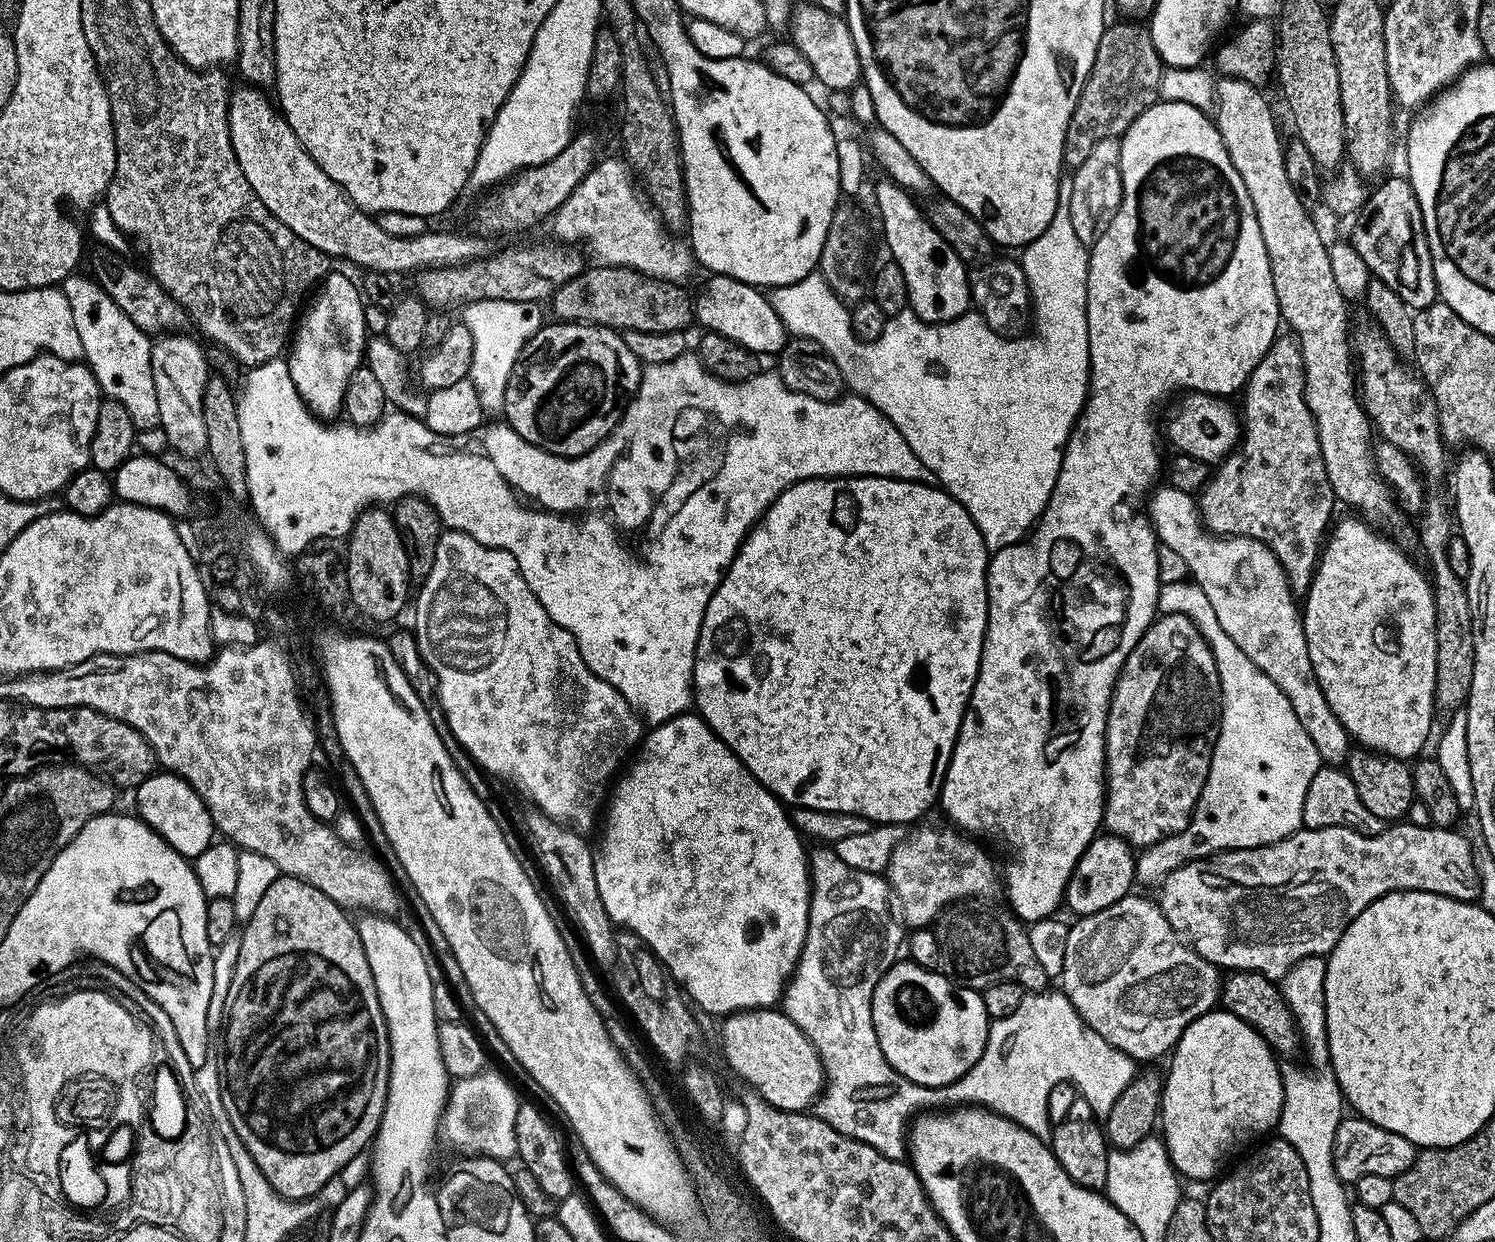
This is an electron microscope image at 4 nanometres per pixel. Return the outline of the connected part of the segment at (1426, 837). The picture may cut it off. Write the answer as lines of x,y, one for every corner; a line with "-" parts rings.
1408,826
1405,828
1405,832
1391,832
1391,830
1385,830
1378,836
1364,836
1360,832
1355,832
1349,828
1309,828
1307,830
1295,832
1292,836
1287,836
1278,842
1267,844
1266,846
1258,846
1257,848
1234,848
1227,852
1216,852
1212,856
1205,856
1202,860
1191,860
1188,864
1180,865
1180,867
1175,868
1169,876
1166,876
1163,880
1159,881
1158,889
1160,888
1160,900
1158,899
1158,907
1160,913
1166,918
1166,922
1175,930
1176,935
1190,945
1192,951
1200,957
1205,965
1217,964
1218,967
1224,968
1223,970
1227,970
1228,972
1261,972
1262,975
1268,977
1269,980
1276,982
1284,977
1284,975
1288,973
1295,964
1302,962
1308,956
1327,957
1328,953
1332,951
1332,947
1338,942
1338,938
1346,930
1346,926
1350,926
1350,922
1354,918
1358,918
1358,914
1362,914
1362,910
1366,910
1366,906
1370,906
1370,902
1374,902
1386,894
1390,894
1391,892
1433,892
1439,896
1454,898
1456,901
1469,901
1472,897
1477,895
1477,892
1479,891
1479,875
1473,870
1474,862
1473,860
1471,862
1472,854
1470,852
1472,846
1466,837
1458,834
1458,831
1455,829
1447,829
1443,826
1433,826
1431,828
1414,828

